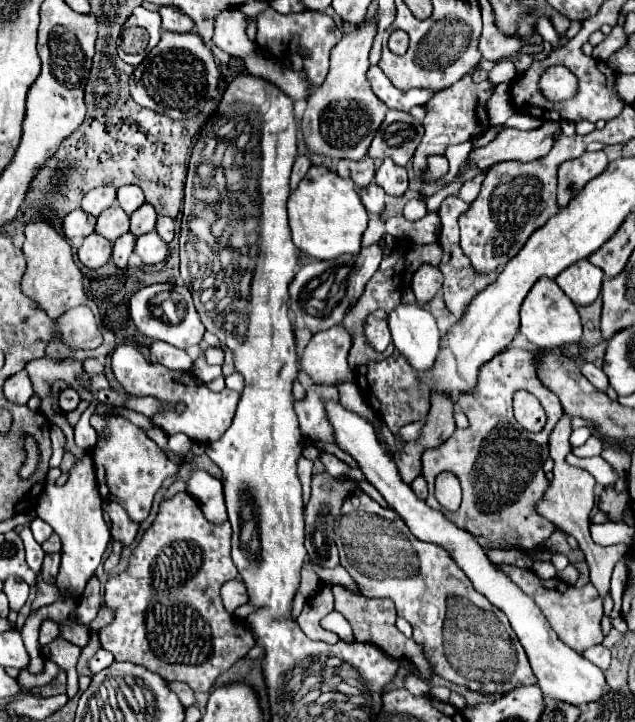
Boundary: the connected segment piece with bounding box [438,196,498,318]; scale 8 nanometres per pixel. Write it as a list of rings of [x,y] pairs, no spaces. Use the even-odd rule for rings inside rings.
[[[448,196],[448,198],[442,200],[440,210],[438,210],[438,216],[440,216],[440,222],[442,222],[442,230],[440,230],[440,236],[438,236],[438,244],[440,244],[442,250],[444,250],[444,256],[442,256],[440,264],[438,264],[438,268],[440,268],[442,276],[444,276],[444,302],[446,302],[448,310],[450,310],[456,318],[460,318],[460,316],[464,314],[466,306],[470,304],[470,300],[472,300],[478,292],[482,292],[488,284],[492,284],[492,282],[496,280],[496,276],[498,276],[498,272],[486,272],[486,274],[476,272],[476,270],[472,268],[470,260],[466,258],[466,254],[464,254],[462,248],[460,248],[460,240],[458,240],[458,216],[466,212],[468,208],[470,208],[470,204],[466,204],[466,202],[460,200],[458,196]]]

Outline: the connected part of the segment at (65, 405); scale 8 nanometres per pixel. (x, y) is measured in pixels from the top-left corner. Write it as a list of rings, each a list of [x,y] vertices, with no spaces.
[[[60,392],[58,394],[58,404],[62,412],[72,412],[80,404],[80,396],[76,392]]]

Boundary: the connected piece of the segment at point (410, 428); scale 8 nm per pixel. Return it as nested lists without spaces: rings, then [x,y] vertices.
[[[420,421],[410,423],[400,429],[399,436],[405,442],[417,440],[422,426],[424,426],[424,423]]]

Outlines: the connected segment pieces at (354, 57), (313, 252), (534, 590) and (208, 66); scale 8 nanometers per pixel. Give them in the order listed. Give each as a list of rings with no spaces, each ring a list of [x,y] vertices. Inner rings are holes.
[[[376,16],[364,20],[352,32],[346,32],[330,54],[330,72],[322,86],[314,90],[308,98],[308,108],[302,118],[302,134],[310,152],[360,160],[366,156],[370,142],[380,128],[388,108],[372,92],[366,72],[368,72],[368,52],[372,48],[374,36],[378,32]]]
[[[312,166],[288,198],[288,224],[292,242],[304,254],[318,260],[330,260],[342,254],[358,254],[360,240],[368,224],[368,212],[360,202],[352,180],[340,178],[326,166]]]
[[[500,566],[500,568],[510,576],[510,580],[516,586],[520,586],[522,592],[526,592],[528,596],[532,596],[536,600],[536,604],[542,608],[542,614],[548,618],[550,626],[554,628],[554,632],[558,632],[558,636],[564,644],[568,644],[570,648],[574,648],[578,652],[582,652],[594,644],[602,644],[602,640],[604,640],[604,632],[600,626],[602,602],[590,582],[582,588],[576,588],[558,578],[542,580],[532,570],[522,570],[516,566]]]
[[[164,32],[160,44],[148,52],[140,66],[136,66],[130,78],[130,94],[138,104],[158,114],[174,120],[186,120],[194,118],[202,110],[202,106],[210,100],[210,92],[218,88],[218,80],[218,64],[198,34]]]

